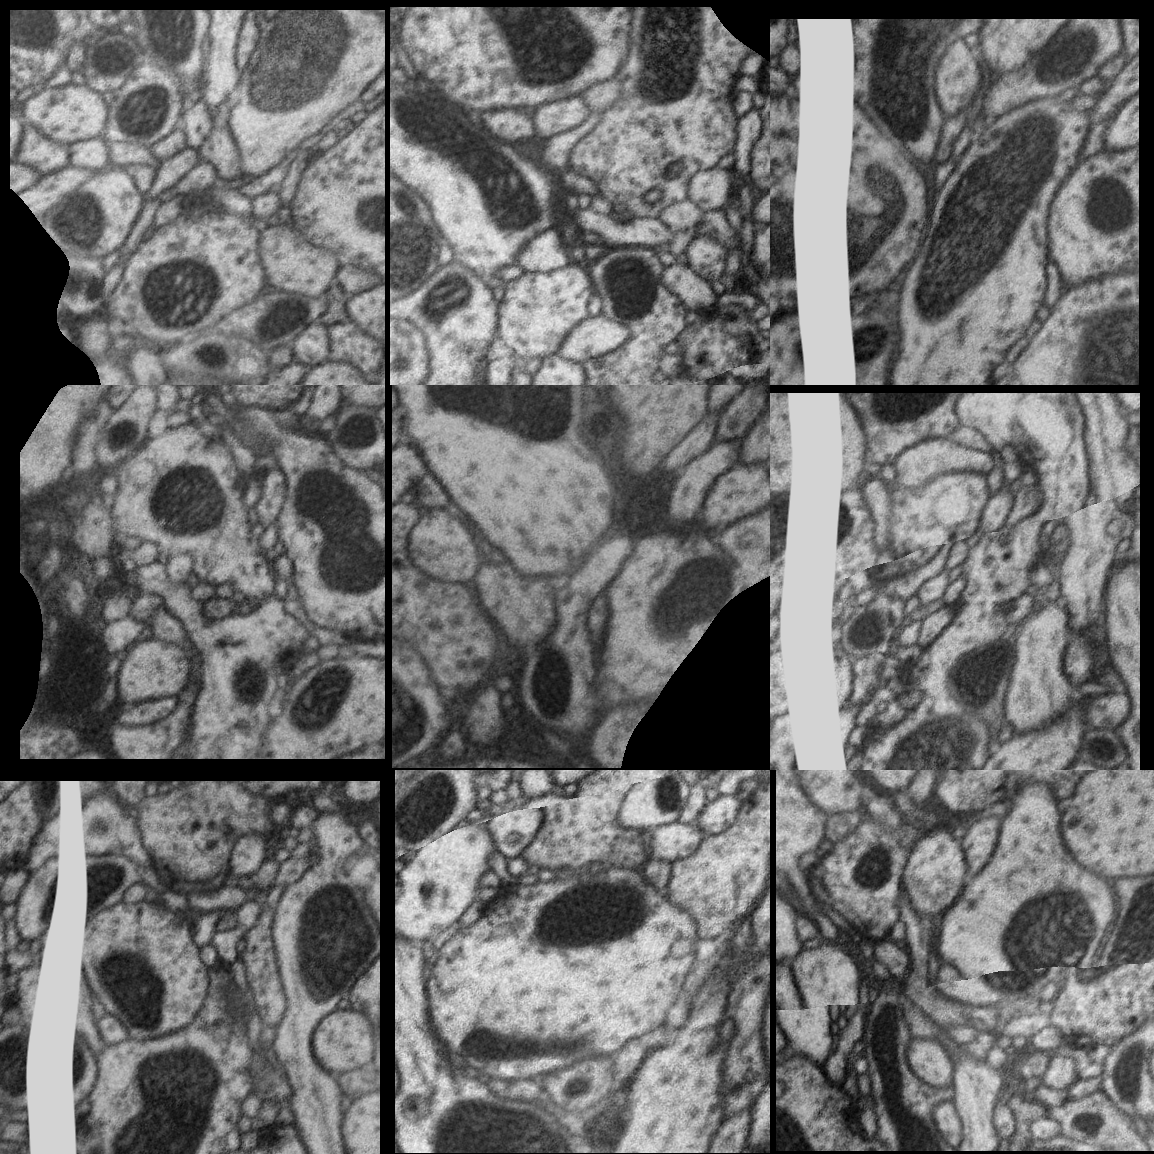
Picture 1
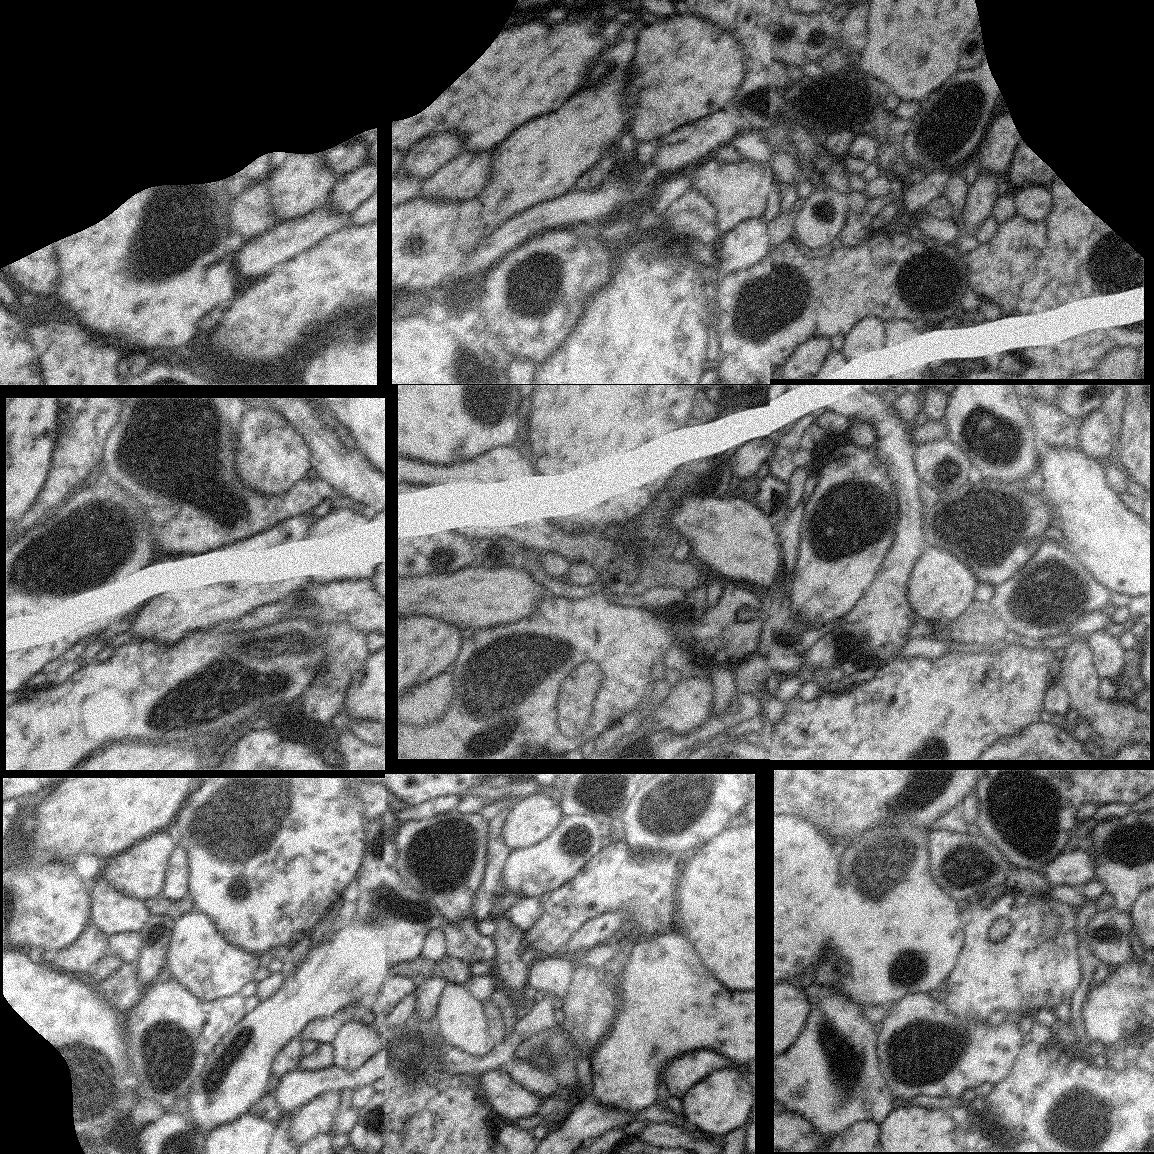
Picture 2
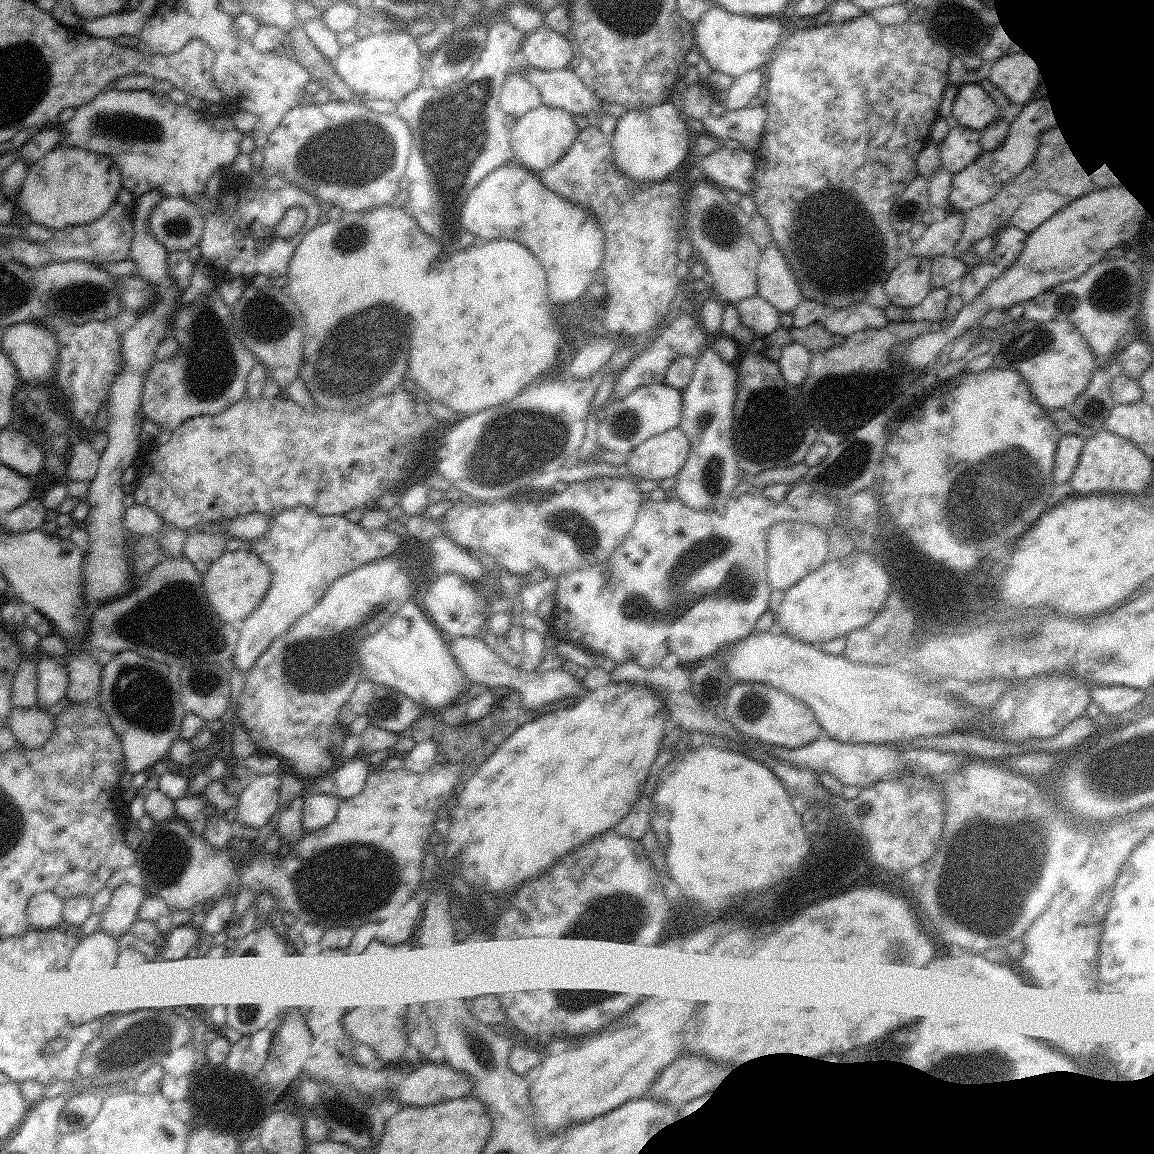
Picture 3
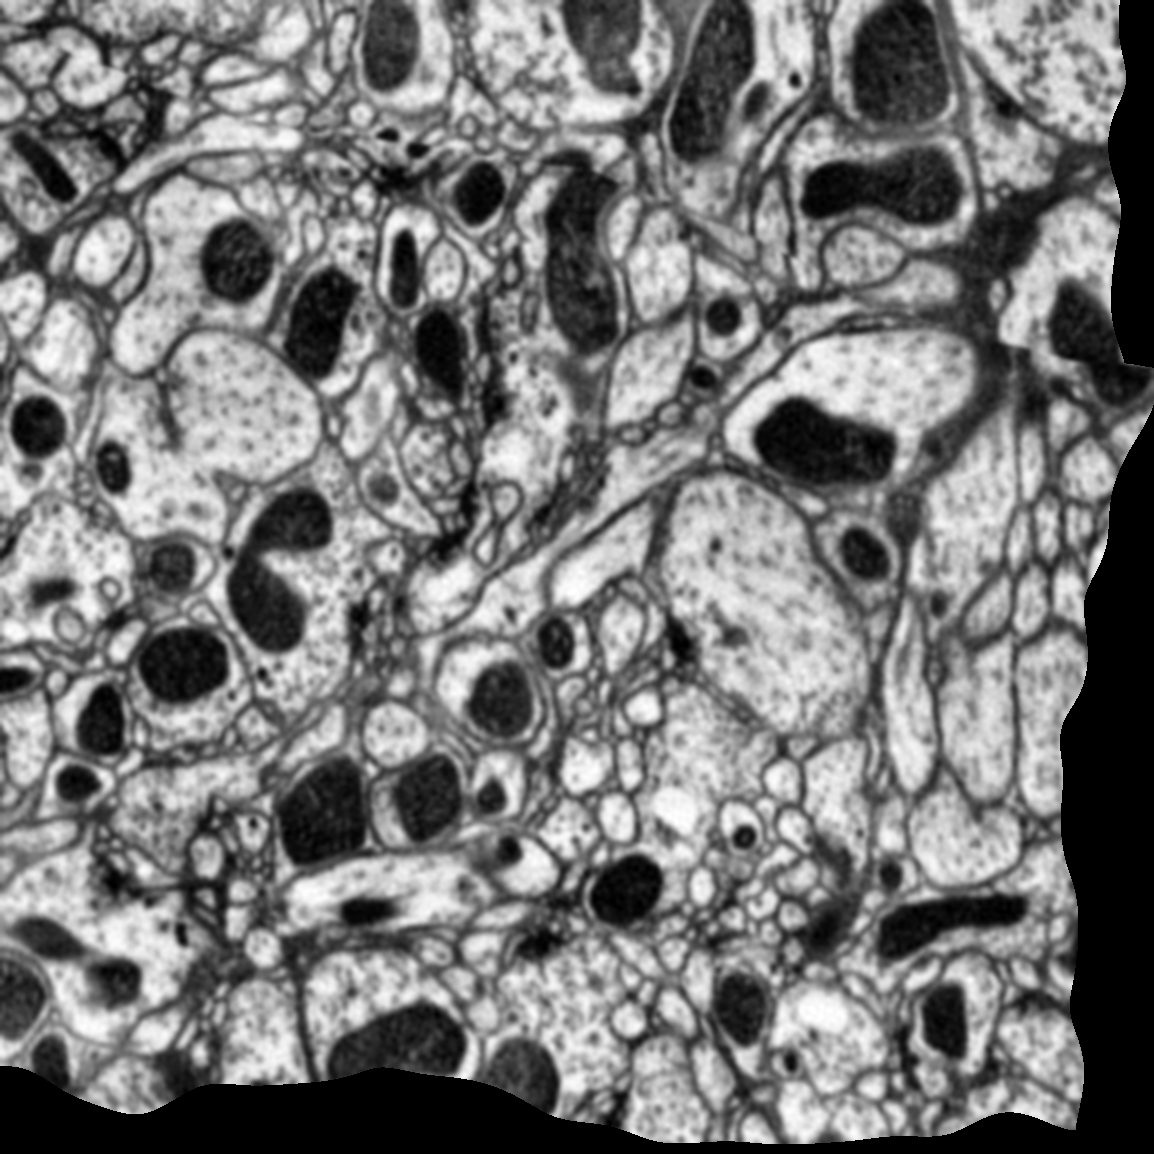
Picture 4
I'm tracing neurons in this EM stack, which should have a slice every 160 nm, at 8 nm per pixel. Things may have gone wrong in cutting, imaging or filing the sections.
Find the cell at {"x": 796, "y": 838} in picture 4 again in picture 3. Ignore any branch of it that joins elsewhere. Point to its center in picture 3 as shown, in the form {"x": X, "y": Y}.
{"x": 327, "y": 1011}

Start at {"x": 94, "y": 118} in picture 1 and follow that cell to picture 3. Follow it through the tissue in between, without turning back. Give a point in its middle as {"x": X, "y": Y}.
{"x": 959, "y": 150}

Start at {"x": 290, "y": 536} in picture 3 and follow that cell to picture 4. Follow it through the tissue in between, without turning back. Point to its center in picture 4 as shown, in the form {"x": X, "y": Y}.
{"x": 583, "y": 768}

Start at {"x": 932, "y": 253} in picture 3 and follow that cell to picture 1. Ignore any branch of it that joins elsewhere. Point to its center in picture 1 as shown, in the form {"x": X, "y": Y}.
{"x": 42, "y": 197}

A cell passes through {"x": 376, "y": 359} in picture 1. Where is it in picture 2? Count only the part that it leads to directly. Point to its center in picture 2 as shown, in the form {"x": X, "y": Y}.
{"x": 114, "y": 912}

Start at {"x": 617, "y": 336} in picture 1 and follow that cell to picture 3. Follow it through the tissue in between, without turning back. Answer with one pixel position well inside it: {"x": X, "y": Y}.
{"x": 257, "y": 804}

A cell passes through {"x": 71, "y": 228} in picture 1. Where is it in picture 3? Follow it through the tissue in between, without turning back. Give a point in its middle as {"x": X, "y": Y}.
{"x": 1042, "y": 209}

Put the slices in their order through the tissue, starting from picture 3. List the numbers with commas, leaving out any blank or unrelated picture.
3, 2, 4, 1

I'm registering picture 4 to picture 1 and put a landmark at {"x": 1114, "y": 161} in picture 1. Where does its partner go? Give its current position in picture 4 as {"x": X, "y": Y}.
{"x": 784, "y": 241}

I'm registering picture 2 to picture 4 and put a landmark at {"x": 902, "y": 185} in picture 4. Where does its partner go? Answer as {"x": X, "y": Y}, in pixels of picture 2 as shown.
{"x": 195, "y": 456}

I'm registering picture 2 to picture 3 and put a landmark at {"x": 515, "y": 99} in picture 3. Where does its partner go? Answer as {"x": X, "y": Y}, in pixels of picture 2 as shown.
{"x": 781, "y": 1116}

